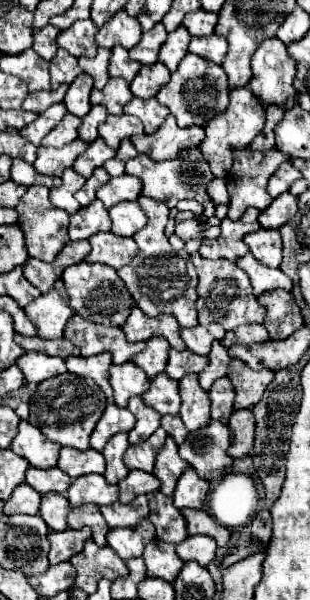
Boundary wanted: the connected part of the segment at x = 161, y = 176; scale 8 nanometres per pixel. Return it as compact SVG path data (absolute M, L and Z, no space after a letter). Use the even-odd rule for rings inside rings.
M200 147L184 149L176 157L164 159L164 161L152 161L148 155L136 155L134 159L130 159L126 163L126 175L134 175L134 177L142 179L142 183L144 183L142 195L146 195L150 199L156 199L156 201L162 201L170 209L174 209L176 203L182 201L182 199L194 199L198 203L204 203L204 213L206 215L214 215L214 203L212 203L212 199L206 191L206 187L214 179L214 175L212 175L210 165L206 163Z

